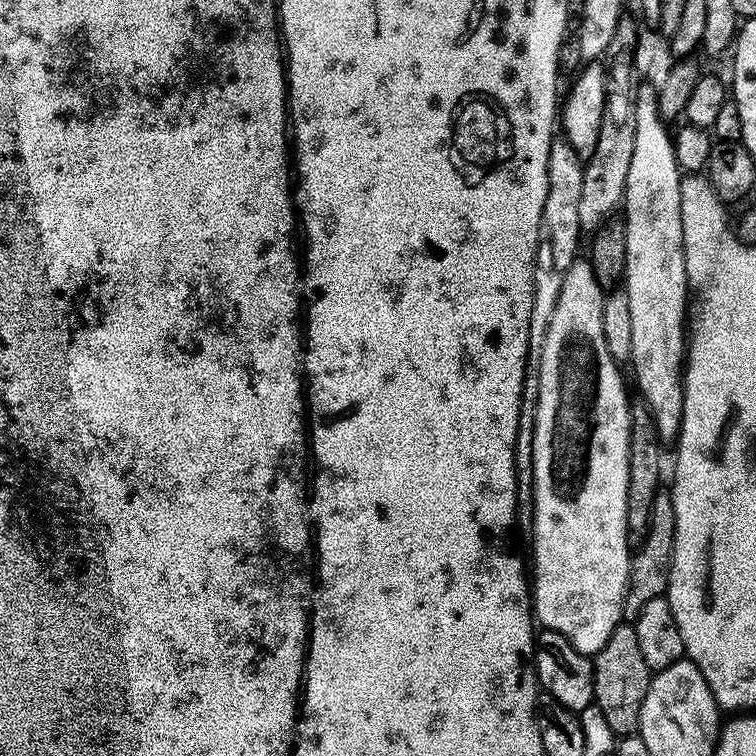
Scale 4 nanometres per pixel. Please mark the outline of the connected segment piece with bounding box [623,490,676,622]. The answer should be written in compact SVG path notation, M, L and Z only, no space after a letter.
M661 490L656 492L652 499L652 505L648 511L648 529L637 547L640 549L637 552L635 549L628 561L628 592L624 596L623 614L625 621L635 622L642 606L646 606L646 602L650 602L650 598L658 598L667 593L675 537L676 519L674 518L672 493L668 490Z

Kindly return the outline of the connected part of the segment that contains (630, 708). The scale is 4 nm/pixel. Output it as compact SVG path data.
M621 622L616 625L606 646L601 652L597 652L592 666L592 681L594 682L594 702L598 710L602 710L602 715L606 717L606 723L610 725L610 730L614 730L617 737L631 736L640 727L640 711L642 702L646 698L646 690L650 686L654 673L646 666L646 661L642 658L642 650L638 650L638 634L631 623Z

